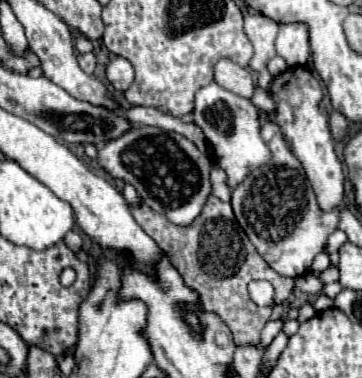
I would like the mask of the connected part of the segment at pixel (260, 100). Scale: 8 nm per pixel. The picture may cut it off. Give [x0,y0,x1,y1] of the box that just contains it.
[252,88,276,114]

